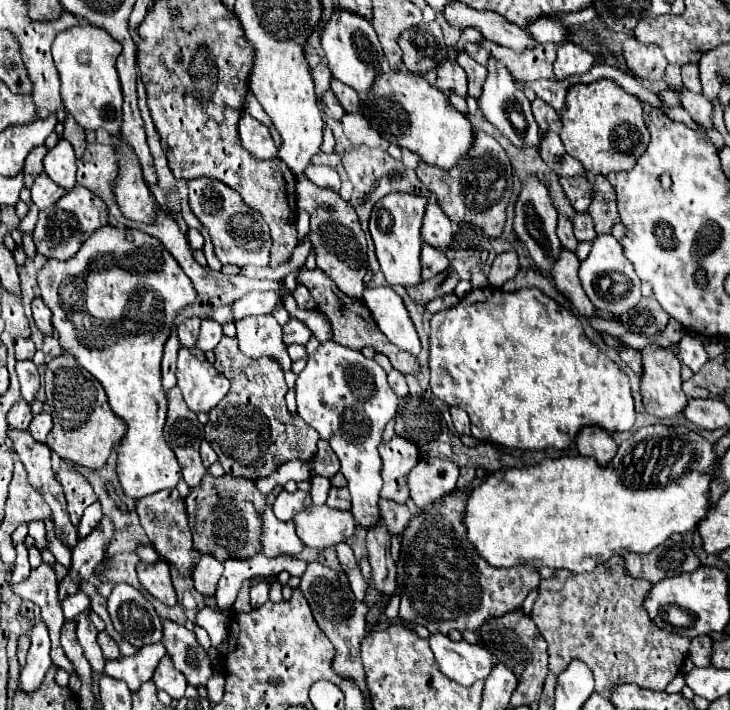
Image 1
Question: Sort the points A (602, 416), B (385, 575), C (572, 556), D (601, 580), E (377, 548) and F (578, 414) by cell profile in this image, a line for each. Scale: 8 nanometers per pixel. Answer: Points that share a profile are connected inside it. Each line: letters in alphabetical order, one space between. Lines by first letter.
A F
B E
C
D

